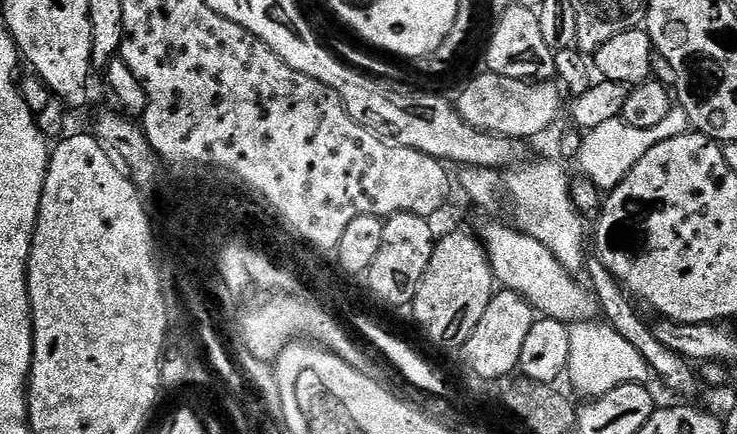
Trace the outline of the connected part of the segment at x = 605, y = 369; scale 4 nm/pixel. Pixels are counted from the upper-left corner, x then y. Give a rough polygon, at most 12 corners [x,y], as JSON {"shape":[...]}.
{"shape":[[605,322],[570,327],[566,380],[584,398],[649,383],[642,354]]}

